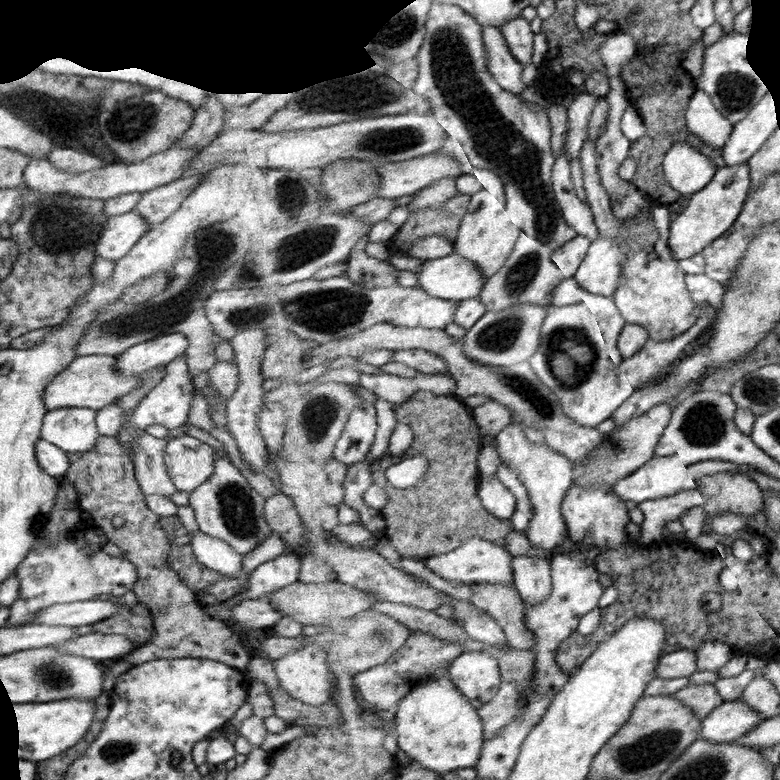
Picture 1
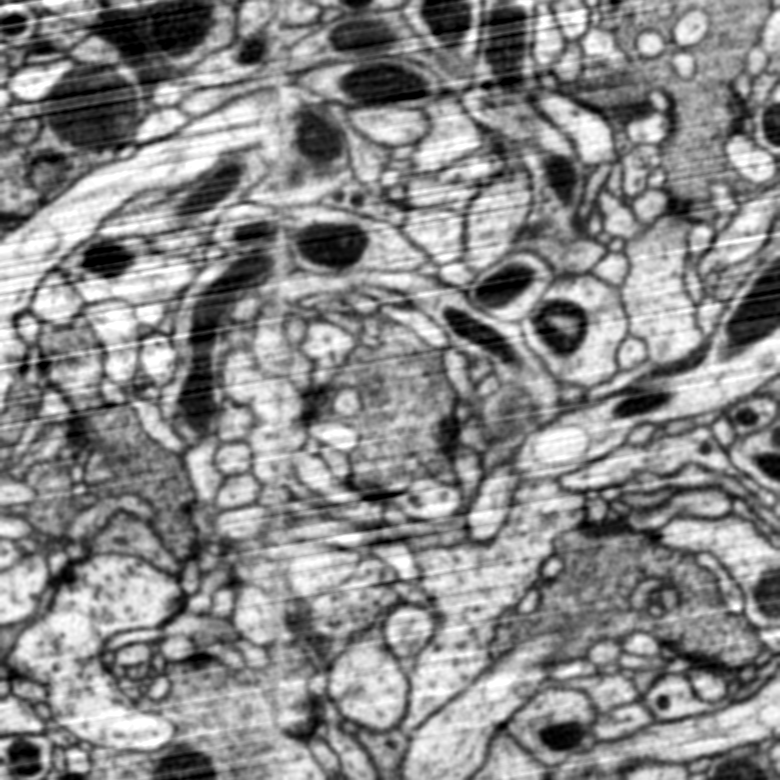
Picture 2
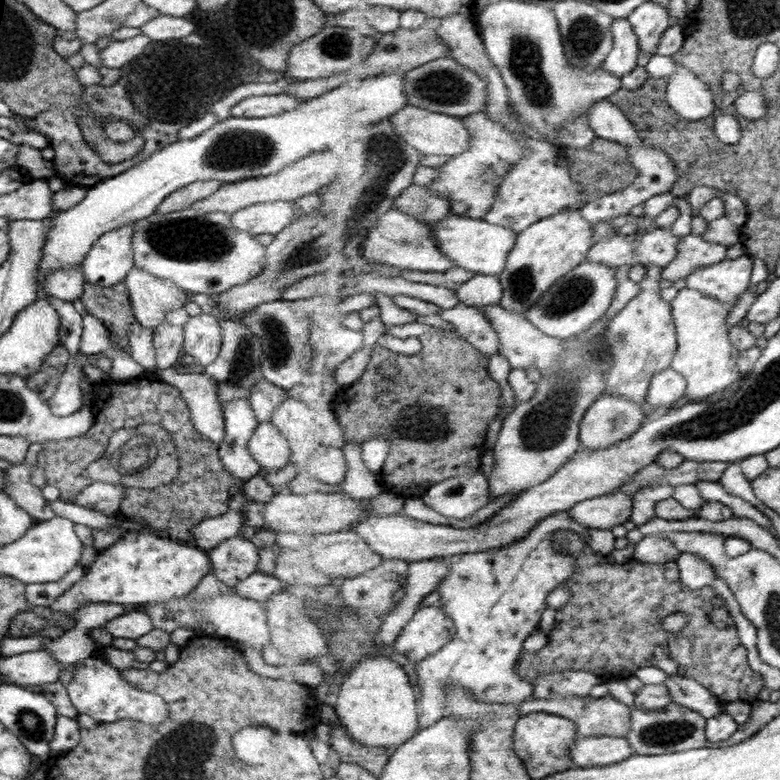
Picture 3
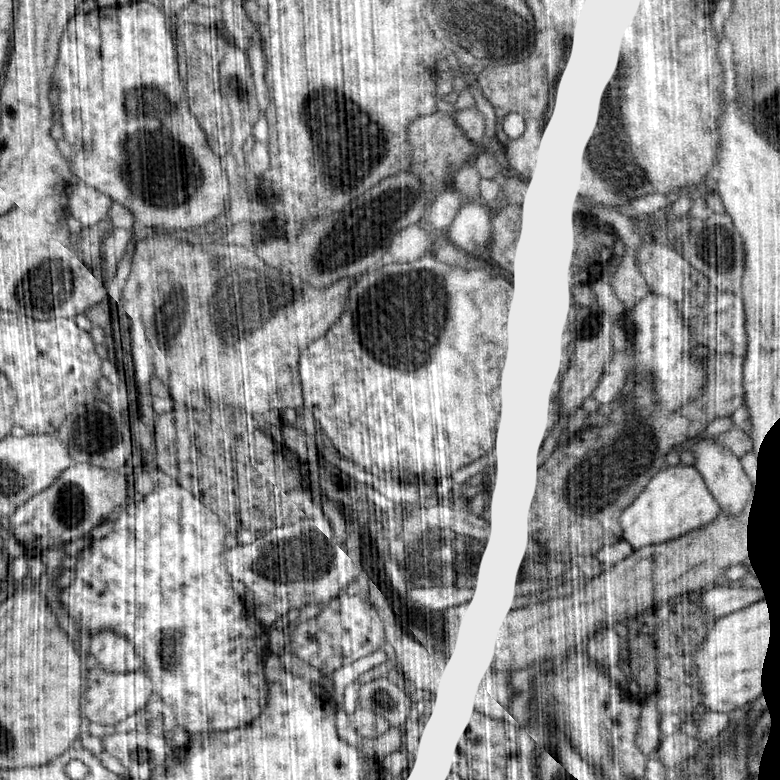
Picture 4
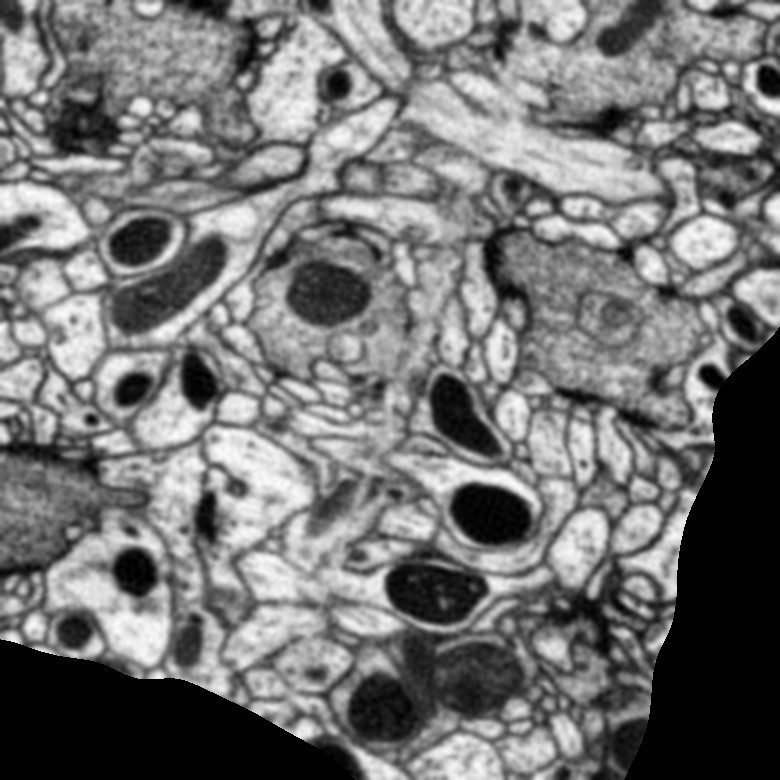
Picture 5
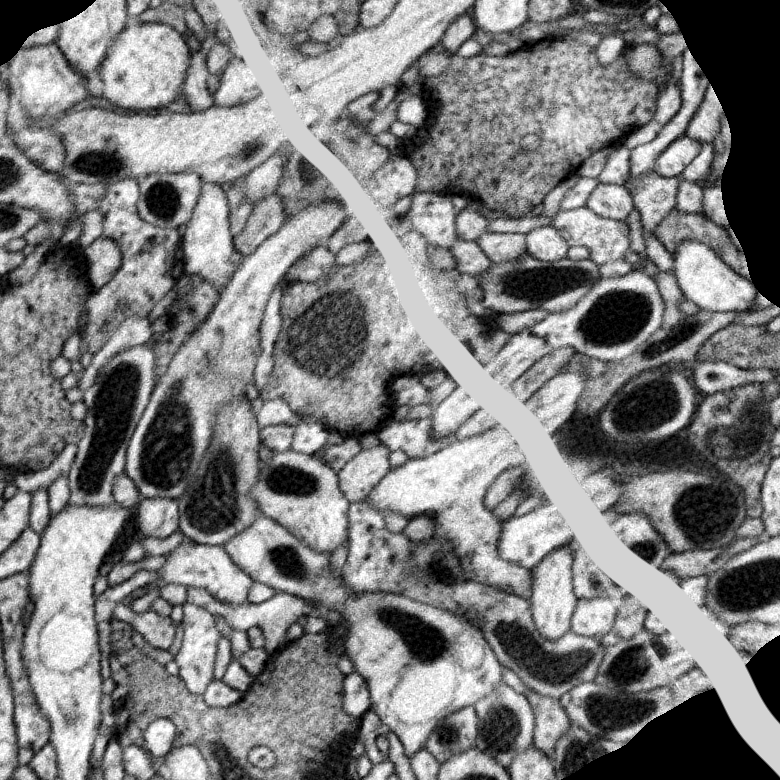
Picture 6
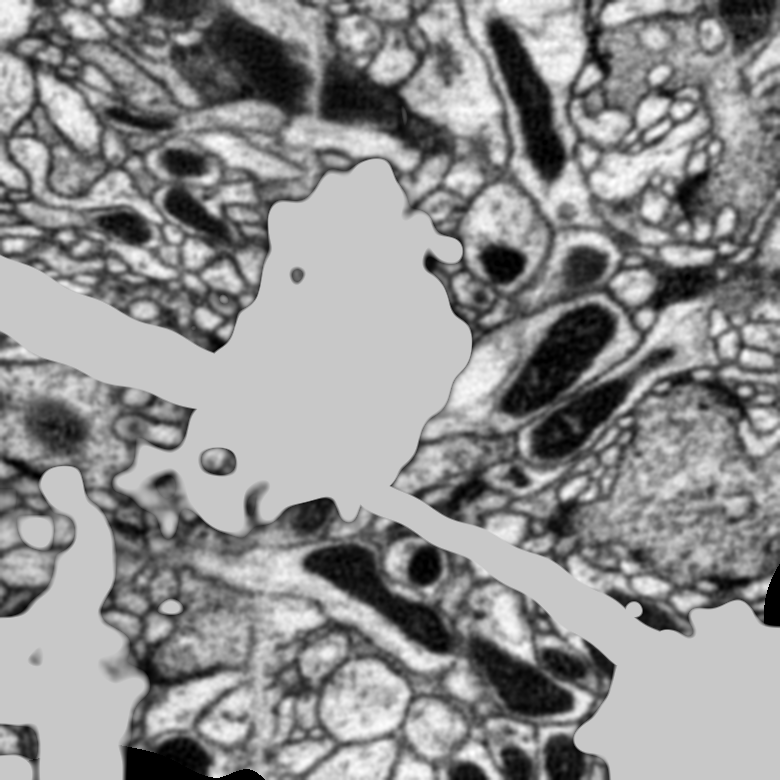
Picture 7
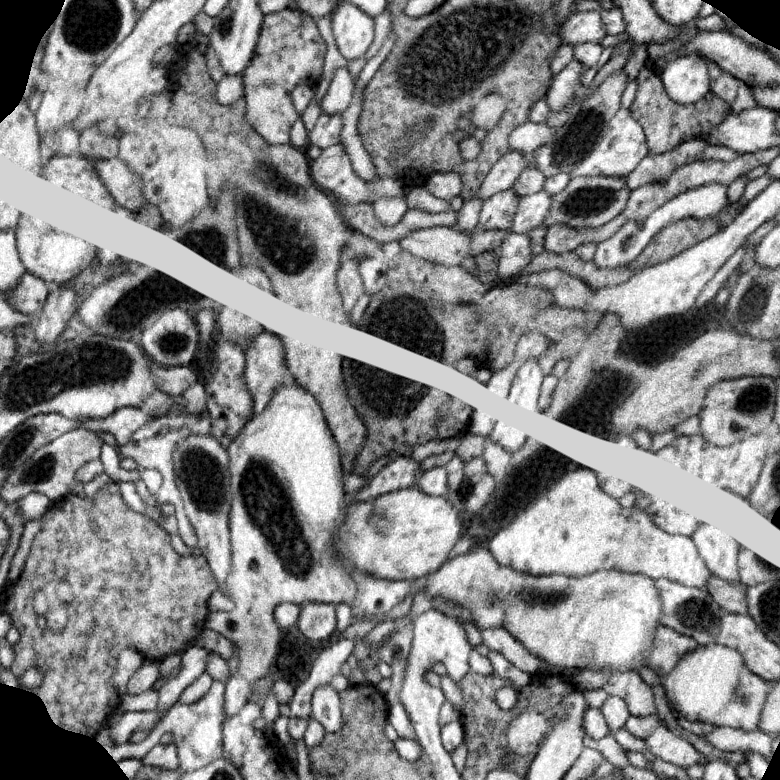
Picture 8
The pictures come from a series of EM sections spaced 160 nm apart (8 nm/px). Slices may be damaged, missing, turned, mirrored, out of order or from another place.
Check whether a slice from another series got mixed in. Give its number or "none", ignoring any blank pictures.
4

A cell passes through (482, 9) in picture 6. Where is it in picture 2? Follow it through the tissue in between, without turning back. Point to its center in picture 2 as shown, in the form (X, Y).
(7, 598)

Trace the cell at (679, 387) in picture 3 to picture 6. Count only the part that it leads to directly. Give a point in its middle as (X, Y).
(157, 518)

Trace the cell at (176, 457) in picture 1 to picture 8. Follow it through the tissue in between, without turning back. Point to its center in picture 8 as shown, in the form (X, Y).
(533, 209)

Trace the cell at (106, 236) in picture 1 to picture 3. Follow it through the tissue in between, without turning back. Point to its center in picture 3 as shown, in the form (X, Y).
(254, 107)

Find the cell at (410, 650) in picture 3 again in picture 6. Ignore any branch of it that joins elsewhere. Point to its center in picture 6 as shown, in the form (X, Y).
(164, 201)

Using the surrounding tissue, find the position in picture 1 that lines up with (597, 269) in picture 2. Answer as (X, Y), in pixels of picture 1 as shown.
(580, 268)

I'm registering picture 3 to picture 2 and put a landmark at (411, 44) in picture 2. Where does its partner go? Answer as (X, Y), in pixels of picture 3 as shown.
(488, 53)

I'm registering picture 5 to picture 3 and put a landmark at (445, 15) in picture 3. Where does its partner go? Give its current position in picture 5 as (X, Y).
(205, 681)

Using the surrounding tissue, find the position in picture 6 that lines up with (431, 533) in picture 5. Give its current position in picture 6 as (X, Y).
(599, 374)

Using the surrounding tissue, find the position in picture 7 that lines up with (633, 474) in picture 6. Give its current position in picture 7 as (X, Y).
(269, 26)

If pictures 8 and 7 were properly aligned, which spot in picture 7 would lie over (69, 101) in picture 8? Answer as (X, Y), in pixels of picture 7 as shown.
(266, 751)

